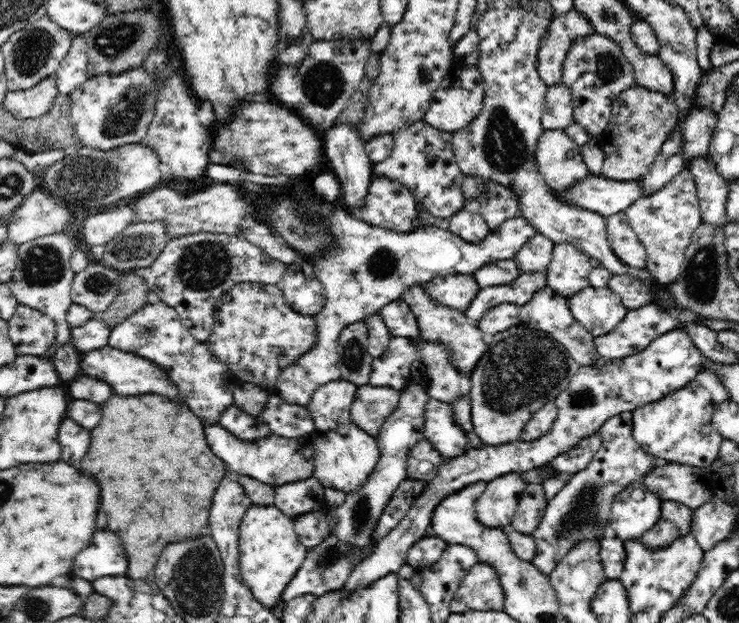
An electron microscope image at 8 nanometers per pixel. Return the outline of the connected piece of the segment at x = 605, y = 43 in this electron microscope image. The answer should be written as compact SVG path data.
M591 35L575 41L568 52L567 58L564 59L564 64L562 64L563 74L561 84L570 89L570 93L572 93L574 98L573 117L575 123L583 126L592 137L601 139L602 132L604 132L604 129L608 126L612 114L613 99L624 90L637 85L633 66L623 55L624 52L621 50L621 47L616 42L613 42L612 38L608 36Z

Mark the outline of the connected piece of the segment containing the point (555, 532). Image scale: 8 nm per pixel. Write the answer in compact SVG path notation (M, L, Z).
M630 411L612 416L604 422L600 430L602 444L592 457L592 462L572 474L559 494L548 501L540 525L531 535L536 543L537 552L533 566L542 574L549 575L556 569L560 560L576 548L579 542L607 535L611 505L614 498L633 482L642 480L654 467L661 463L656 456L640 447L632 435L632 413Z

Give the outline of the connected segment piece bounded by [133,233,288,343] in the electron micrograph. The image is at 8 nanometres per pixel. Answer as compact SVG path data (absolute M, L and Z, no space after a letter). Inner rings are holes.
M196 233L171 238L150 266L135 268L133 274L138 275L160 301L176 310L189 333L204 343L215 325L218 298L241 282L280 285L286 270L286 263L268 256L260 246L240 236Z

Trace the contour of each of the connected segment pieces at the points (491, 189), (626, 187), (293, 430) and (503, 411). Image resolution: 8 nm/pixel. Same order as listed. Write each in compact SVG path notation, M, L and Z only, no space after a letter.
M488 181L485 188L487 190L468 207L484 217L490 230L502 226L509 218L520 217L520 196L514 193L514 189L494 181Z
M590 174L568 187L561 196L565 203L608 217L624 212L643 194L638 180L618 181Z
M270 392L260 416L273 434L278 436L300 438L315 434L315 424L307 407L288 404L275 392Z
M516 324L500 332L488 340L488 348L482 358L476 362L476 368L470 374L471 389L469 392L472 401L472 425L474 433L482 439L484 445L499 445L520 440L521 430L531 419L531 416L540 410L547 402L554 401L569 383L571 376L579 370L580 364L573 360L550 333Z

